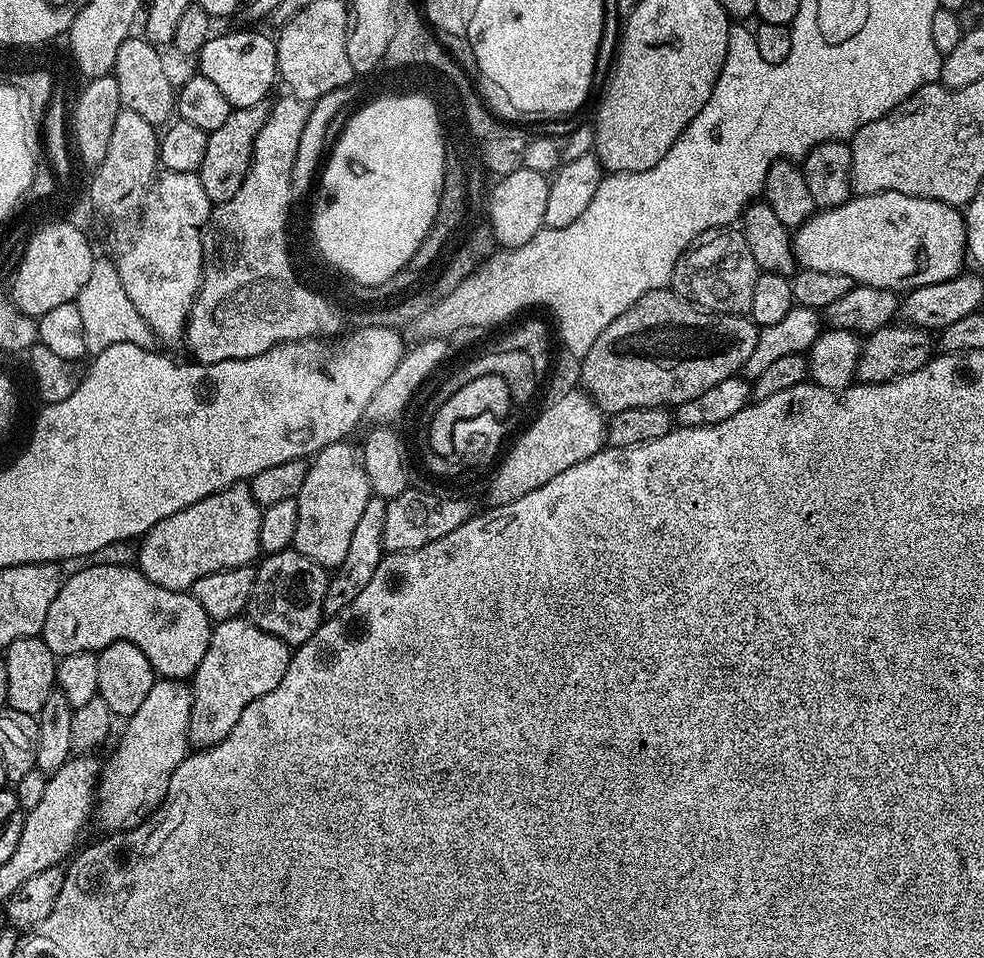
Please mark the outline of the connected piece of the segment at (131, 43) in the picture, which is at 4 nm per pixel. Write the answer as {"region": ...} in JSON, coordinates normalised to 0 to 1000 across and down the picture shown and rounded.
{"region":[[[135,35],[124,44],[124,48],[120,48],[114,75],[120,86],[123,110],[136,115],[136,119],[141,119],[143,123],[148,123],[148,127],[167,132],[176,124],[180,93],[177,88],[175,92],[175,84],[171,80],[171,71],[163,54],[164,51],[149,40]]]}

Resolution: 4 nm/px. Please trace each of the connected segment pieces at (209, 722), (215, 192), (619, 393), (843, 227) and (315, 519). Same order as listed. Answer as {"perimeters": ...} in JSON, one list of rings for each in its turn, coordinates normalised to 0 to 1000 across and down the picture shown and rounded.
{"perimeters":[[[[251,645],[238,647],[226,647],[218,652],[213,674],[209,674],[209,683],[201,695],[199,703],[193,707],[195,720],[195,740],[193,741],[193,762],[191,763],[192,773],[200,782],[216,781],[246,749],[246,741],[254,737],[266,724],[274,724],[287,712],[291,699],[297,690],[298,677],[287,666],[278,666],[278,662],[270,662],[270,658],[262,658],[256,648]]],[[[271,108],[237,113],[234,123],[230,123],[230,128],[222,132],[222,136],[211,139],[209,165],[205,165],[201,183],[205,190],[205,198],[209,198],[212,209],[216,211],[233,209],[238,207],[238,203],[242,203],[242,194],[246,194],[252,175],[256,171],[256,149],[260,147],[262,136],[266,136],[270,127],[272,115]]],[[[670,301],[652,307],[640,324],[628,328],[628,332],[608,349],[608,357],[600,361],[589,377],[589,401],[615,432],[645,426],[679,426],[701,420],[701,415],[717,411],[722,403],[730,403],[730,399],[749,391],[758,374],[766,370],[771,352],[772,342],[759,329],[730,330],[700,317],[679,301]]],[[[893,200],[883,205],[867,204],[856,215],[830,220],[825,229],[808,239],[805,263],[813,280],[839,282],[860,286],[870,296],[883,296],[889,301],[903,301],[912,307],[929,301],[961,294],[975,288],[984,267],[984,237],[975,216],[945,207],[929,207],[925,203]]],[[[354,461],[333,463],[316,477],[307,511],[300,520],[303,528],[303,553],[299,553],[300,575],[331,595],[340,595],[355,576],[356,562],[372,526],[380,517],[370,494],[367,477]]]]}

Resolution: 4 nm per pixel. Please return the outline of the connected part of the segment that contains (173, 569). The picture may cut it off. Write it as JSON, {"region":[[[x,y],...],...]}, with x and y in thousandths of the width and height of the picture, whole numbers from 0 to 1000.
{"region":[[[247,504],[235,505],[230,511],[213,516],[192,530],[181,532],[181,537],[173,537],[173,541],[165,541],[165,545],[147,555],[140,568],[140,592],[148,603],[152,603],[152,608],[169,616],[191,618],[195,610],[201,608],[201,603],[209,603],[209,599],[255,590],[265,579],[262,562],[265,533],[264,527],[258,524],[255,508]]]}

